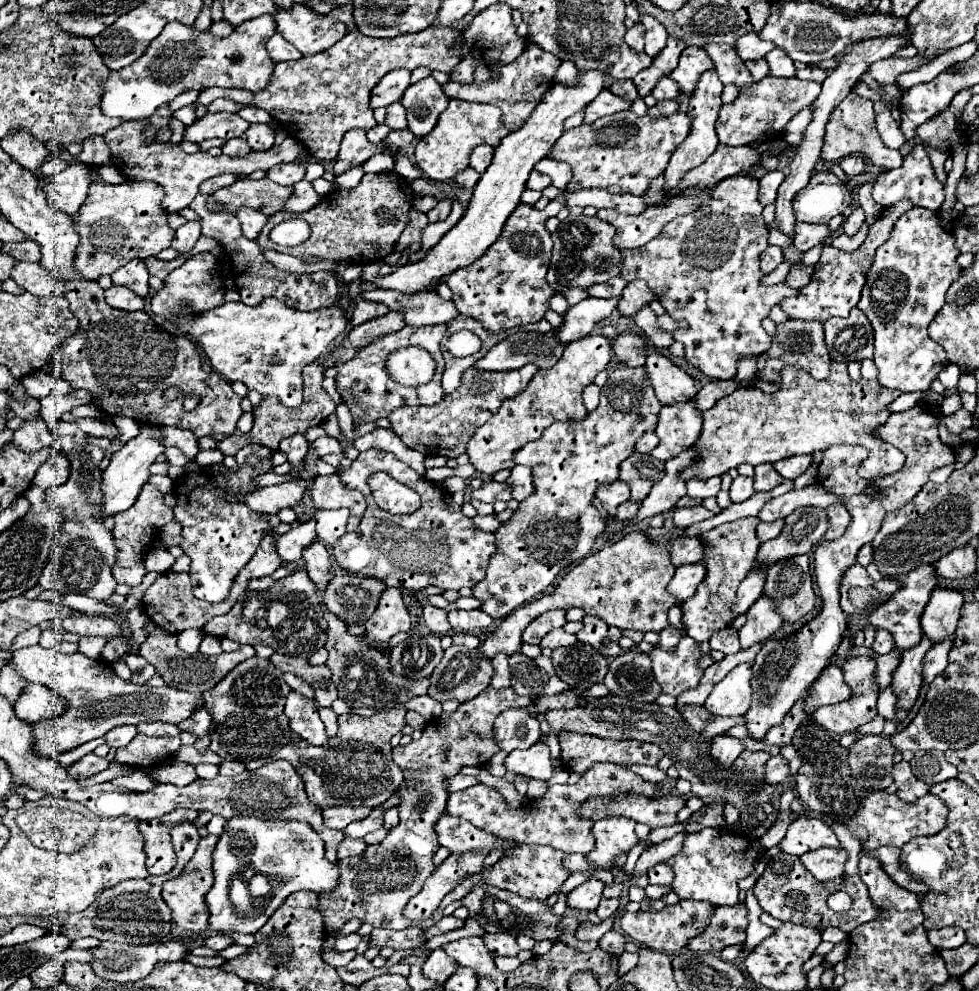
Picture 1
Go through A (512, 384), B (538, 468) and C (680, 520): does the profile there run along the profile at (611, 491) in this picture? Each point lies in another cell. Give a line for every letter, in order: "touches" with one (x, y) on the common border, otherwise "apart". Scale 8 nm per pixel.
A: apart
B: touches (602, 485)
C: apart

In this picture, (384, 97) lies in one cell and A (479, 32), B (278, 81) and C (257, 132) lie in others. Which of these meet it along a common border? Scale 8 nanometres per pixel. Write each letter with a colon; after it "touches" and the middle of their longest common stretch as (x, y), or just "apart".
A: apart
B: touches (382, 80)
C: apart

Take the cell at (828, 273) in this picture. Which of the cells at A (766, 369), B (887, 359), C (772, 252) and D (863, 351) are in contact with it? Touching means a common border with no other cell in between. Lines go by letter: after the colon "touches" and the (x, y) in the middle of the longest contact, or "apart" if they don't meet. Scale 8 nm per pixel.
A: touches (806, 320)
B: touches (875, 252)
C: apart
D: touches (839, 316)

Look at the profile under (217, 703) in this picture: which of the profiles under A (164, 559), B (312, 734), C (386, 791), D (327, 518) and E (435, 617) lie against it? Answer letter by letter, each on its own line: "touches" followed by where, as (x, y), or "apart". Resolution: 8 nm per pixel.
A: apart
B: touches (285, 714)
C: touches (281, 747)
D: apart
E: apart

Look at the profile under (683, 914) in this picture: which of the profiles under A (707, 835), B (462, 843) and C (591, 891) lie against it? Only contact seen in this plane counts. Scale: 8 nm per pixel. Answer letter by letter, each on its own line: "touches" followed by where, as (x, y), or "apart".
A: touches (699, 900)
B: apart
C: apart

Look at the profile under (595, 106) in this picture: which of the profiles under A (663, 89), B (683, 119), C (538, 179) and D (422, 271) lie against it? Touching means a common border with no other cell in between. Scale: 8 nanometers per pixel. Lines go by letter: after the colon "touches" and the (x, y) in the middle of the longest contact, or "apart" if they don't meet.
A: apart
B: touches (605, 115)
C: apart
D: touches (592, 99)

